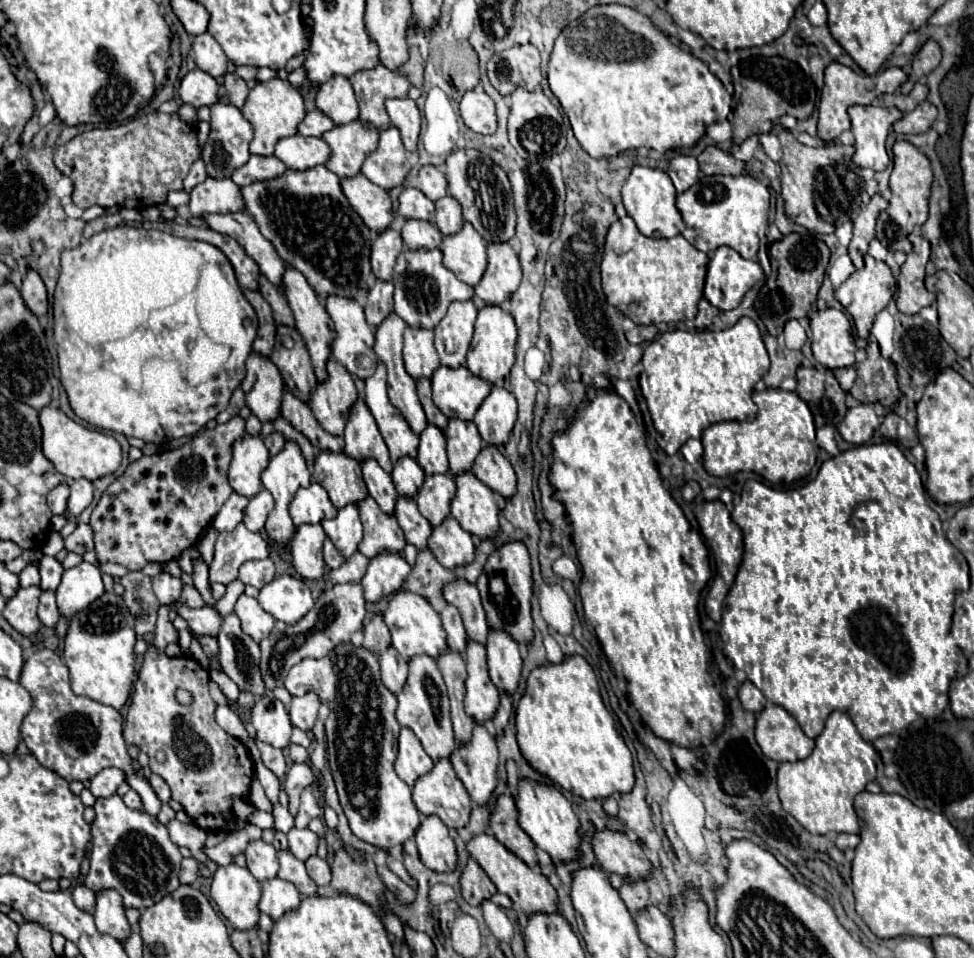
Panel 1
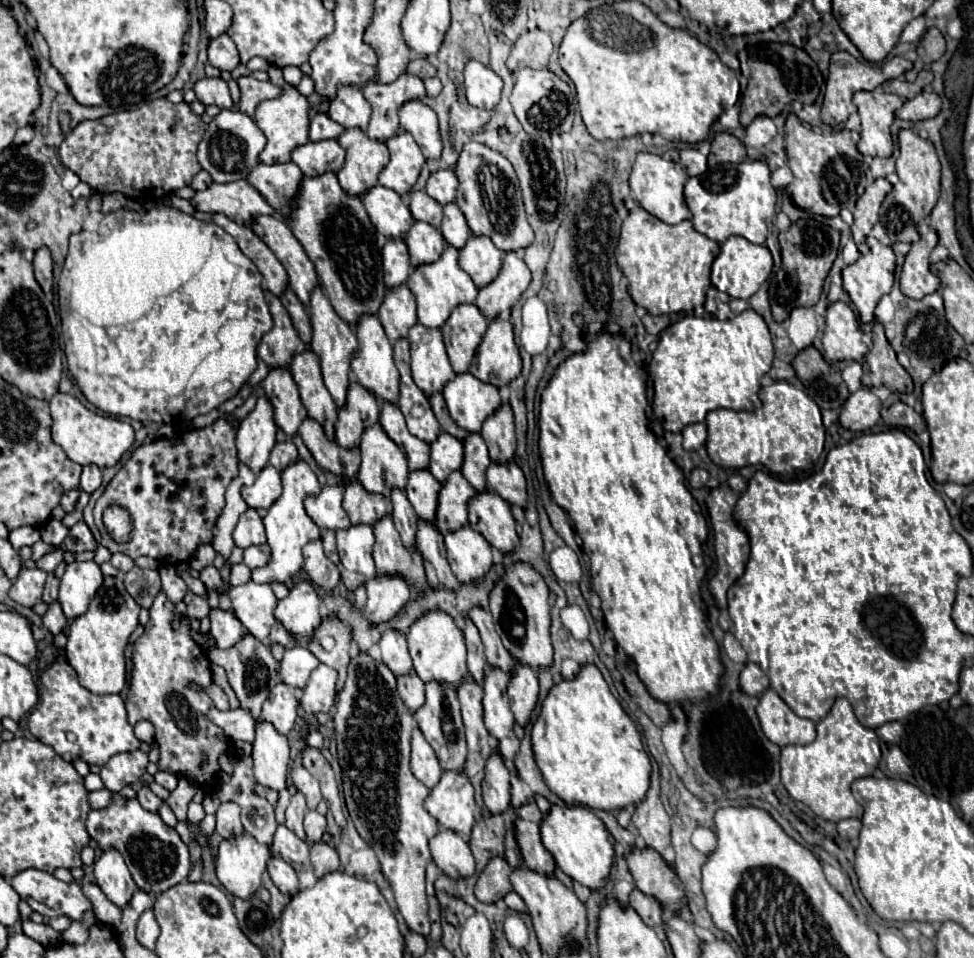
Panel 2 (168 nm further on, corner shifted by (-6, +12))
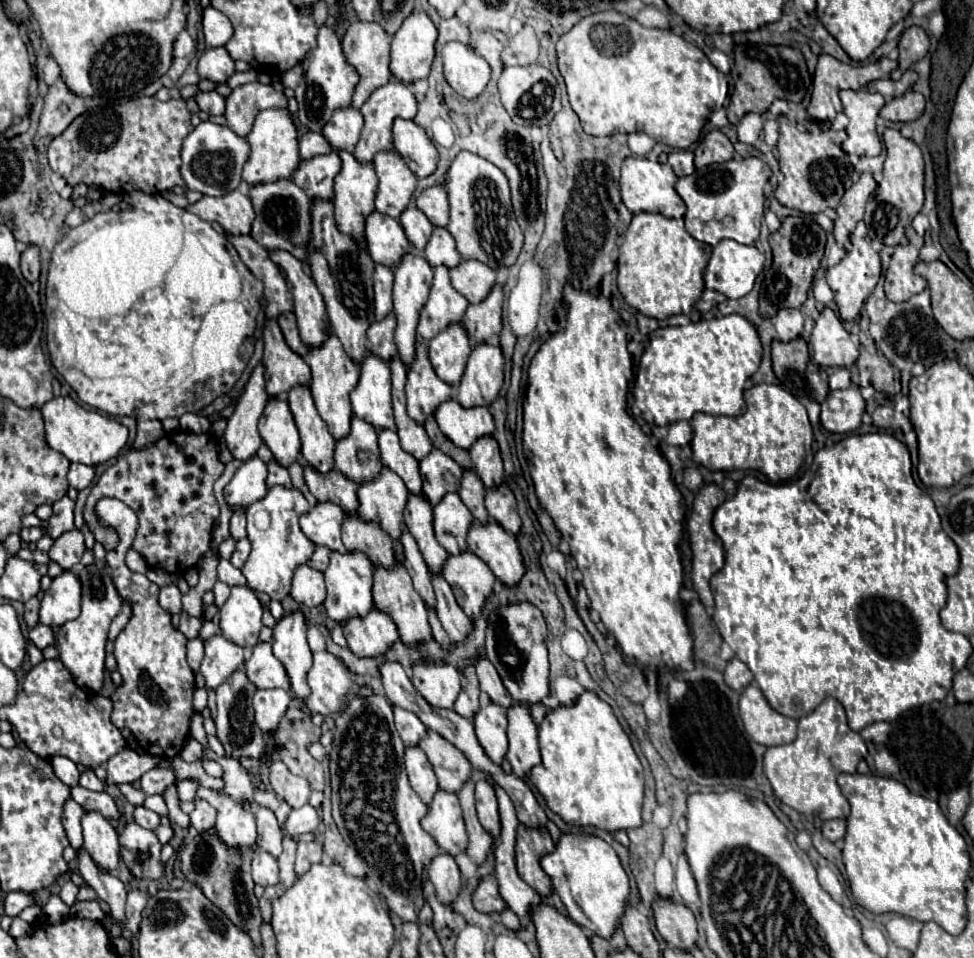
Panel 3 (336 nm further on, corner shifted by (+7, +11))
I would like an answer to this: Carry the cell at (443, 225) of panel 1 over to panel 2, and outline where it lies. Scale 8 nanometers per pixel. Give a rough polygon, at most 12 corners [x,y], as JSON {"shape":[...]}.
{"shape":[[456,202],[444,206],[440,230],[460,250],[470,228]]}

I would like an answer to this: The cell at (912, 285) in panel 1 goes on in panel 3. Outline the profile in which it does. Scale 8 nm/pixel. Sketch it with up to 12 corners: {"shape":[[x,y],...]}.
{"shape":[[905,231],[909,245],[897,245],[885,273],[889,301],[907,301],[927,281],[915,275],[923,237]]}

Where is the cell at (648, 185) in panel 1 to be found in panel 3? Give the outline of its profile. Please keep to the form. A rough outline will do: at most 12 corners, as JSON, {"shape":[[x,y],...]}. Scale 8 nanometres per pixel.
{"shape":[[629,157],[621,199],[631,213],[681,219],[669,165]]}

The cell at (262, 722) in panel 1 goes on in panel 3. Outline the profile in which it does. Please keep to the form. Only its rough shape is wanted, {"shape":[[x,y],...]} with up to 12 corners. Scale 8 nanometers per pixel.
{"shape":[[259,689],[255,723],[273,733],[291,701],[289,691]]}

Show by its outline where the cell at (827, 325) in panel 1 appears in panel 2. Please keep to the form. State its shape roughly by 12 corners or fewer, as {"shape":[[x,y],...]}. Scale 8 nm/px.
{"shape":[[846,302],[826,312],[824,356],[862,360],[868,352]]}

